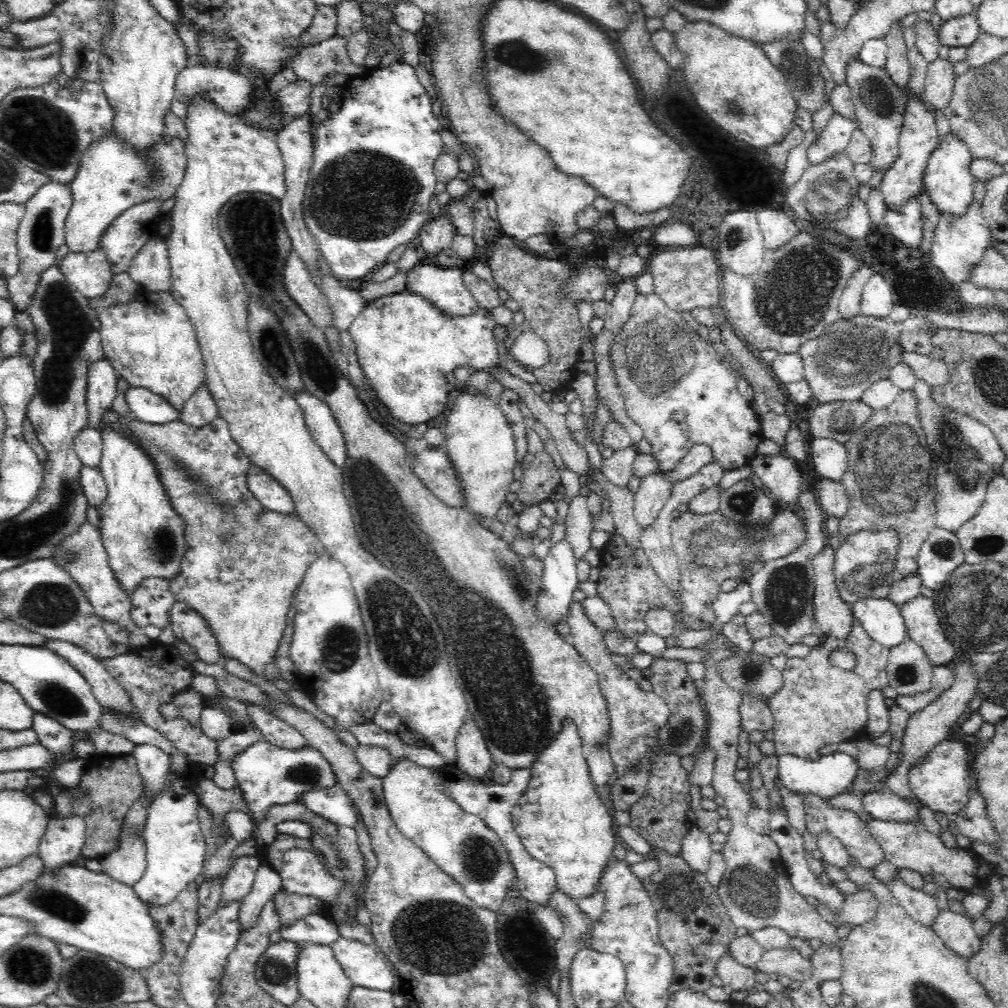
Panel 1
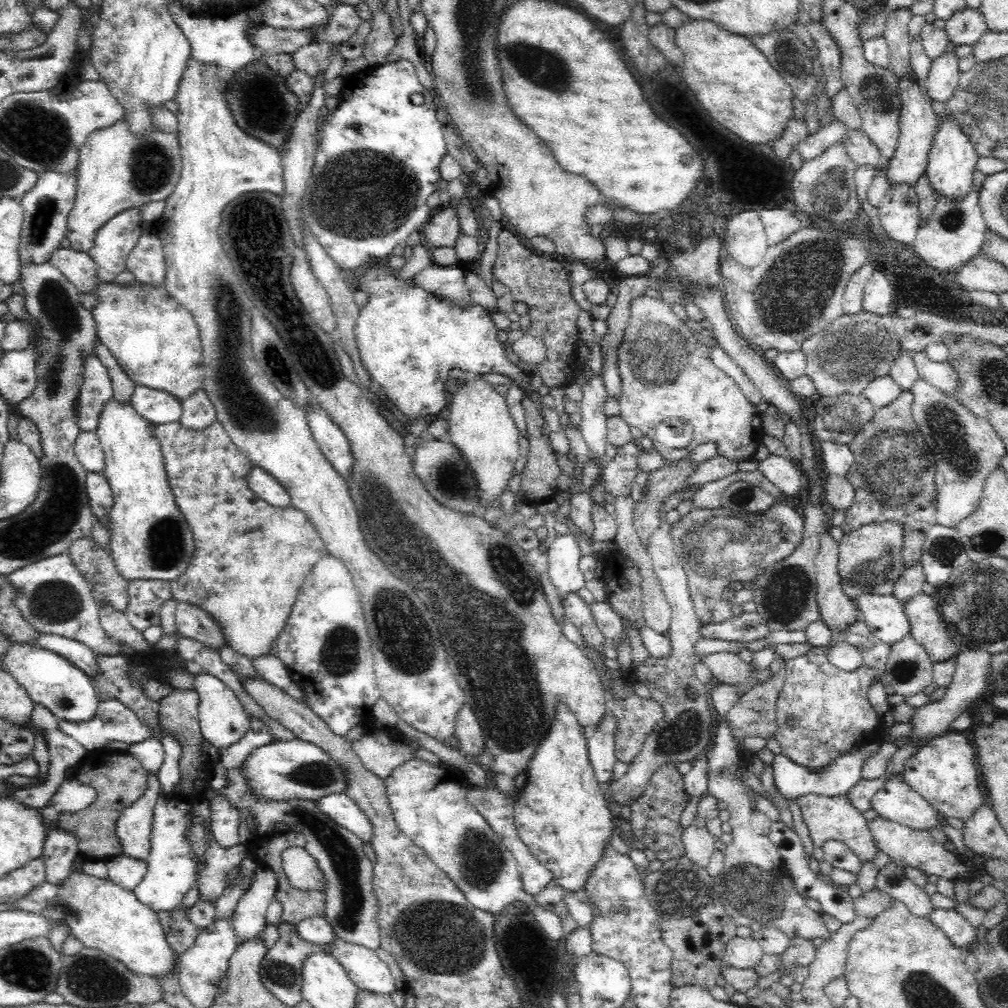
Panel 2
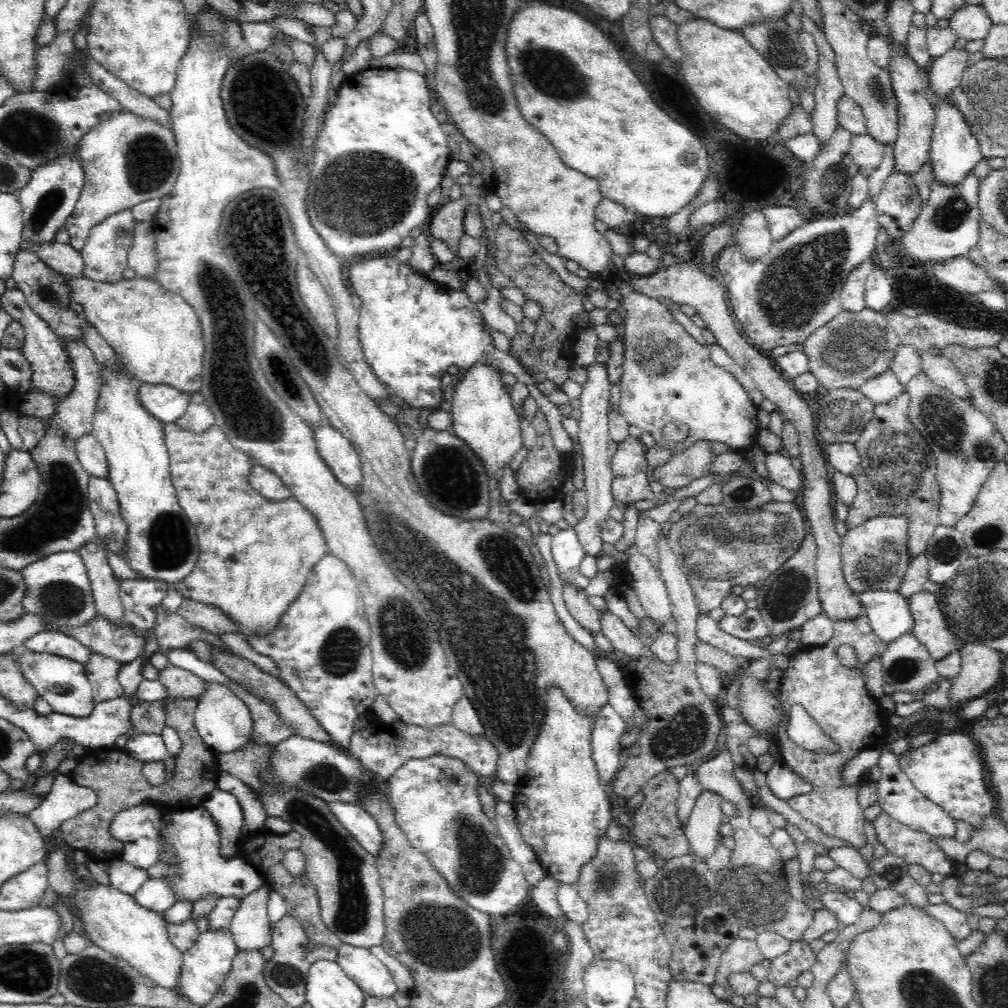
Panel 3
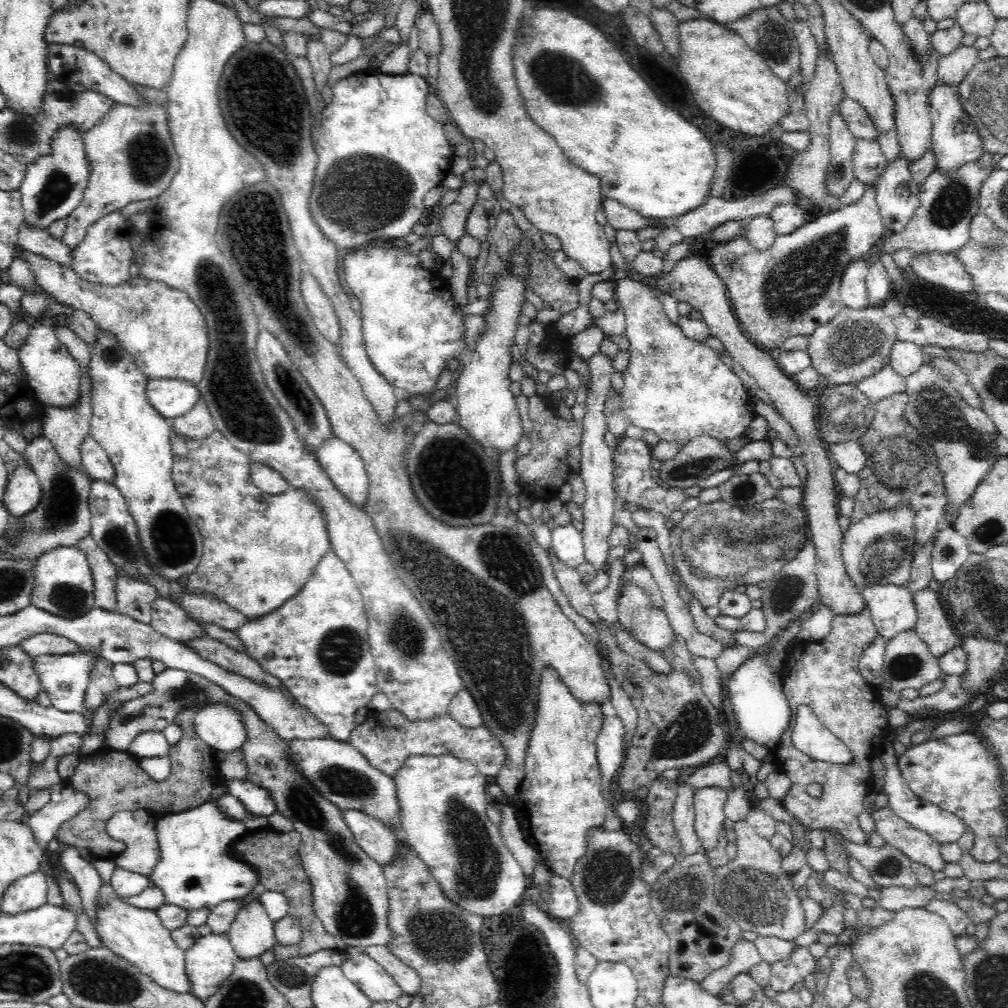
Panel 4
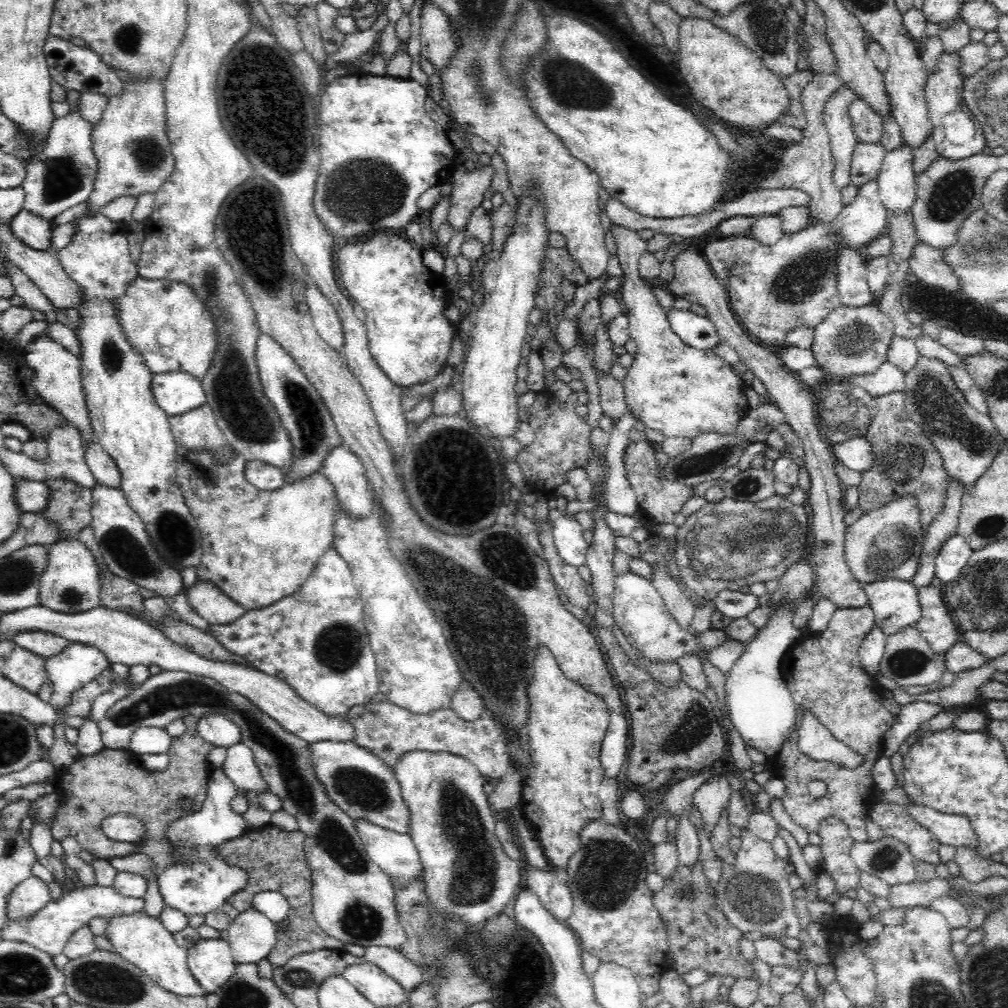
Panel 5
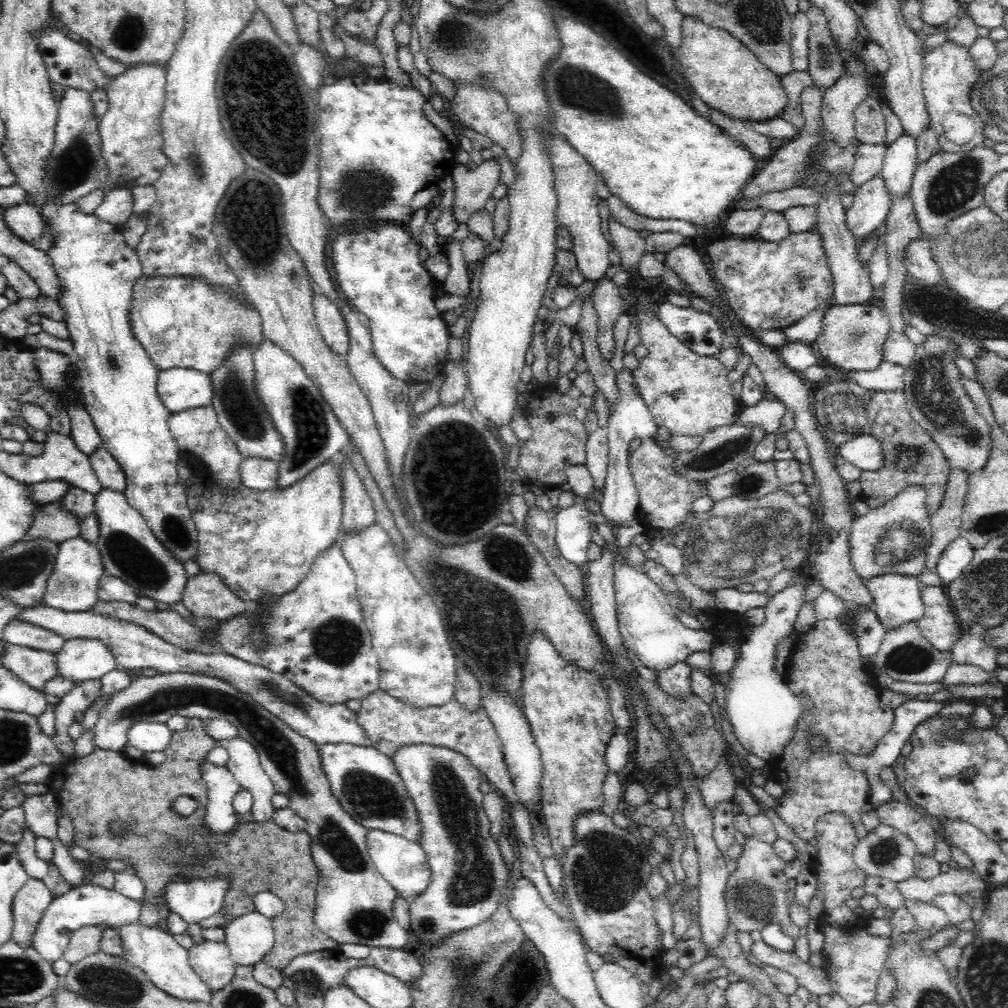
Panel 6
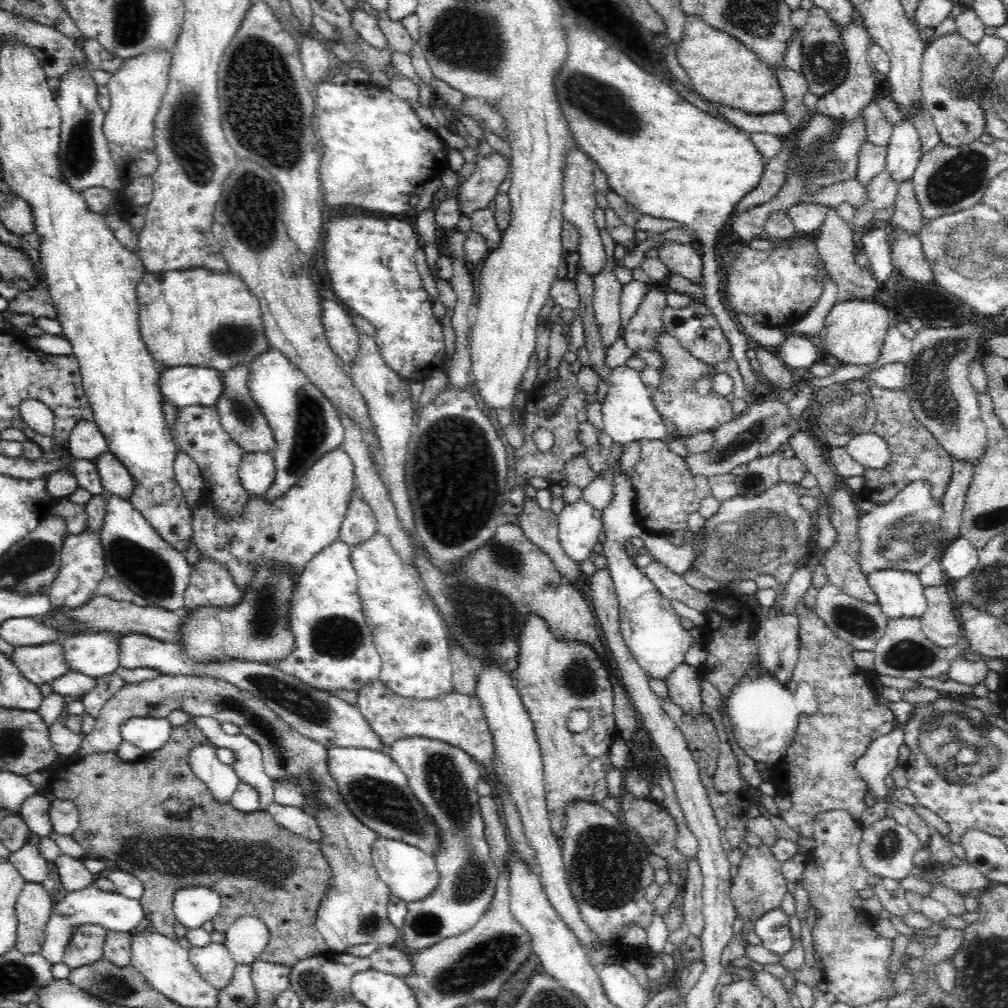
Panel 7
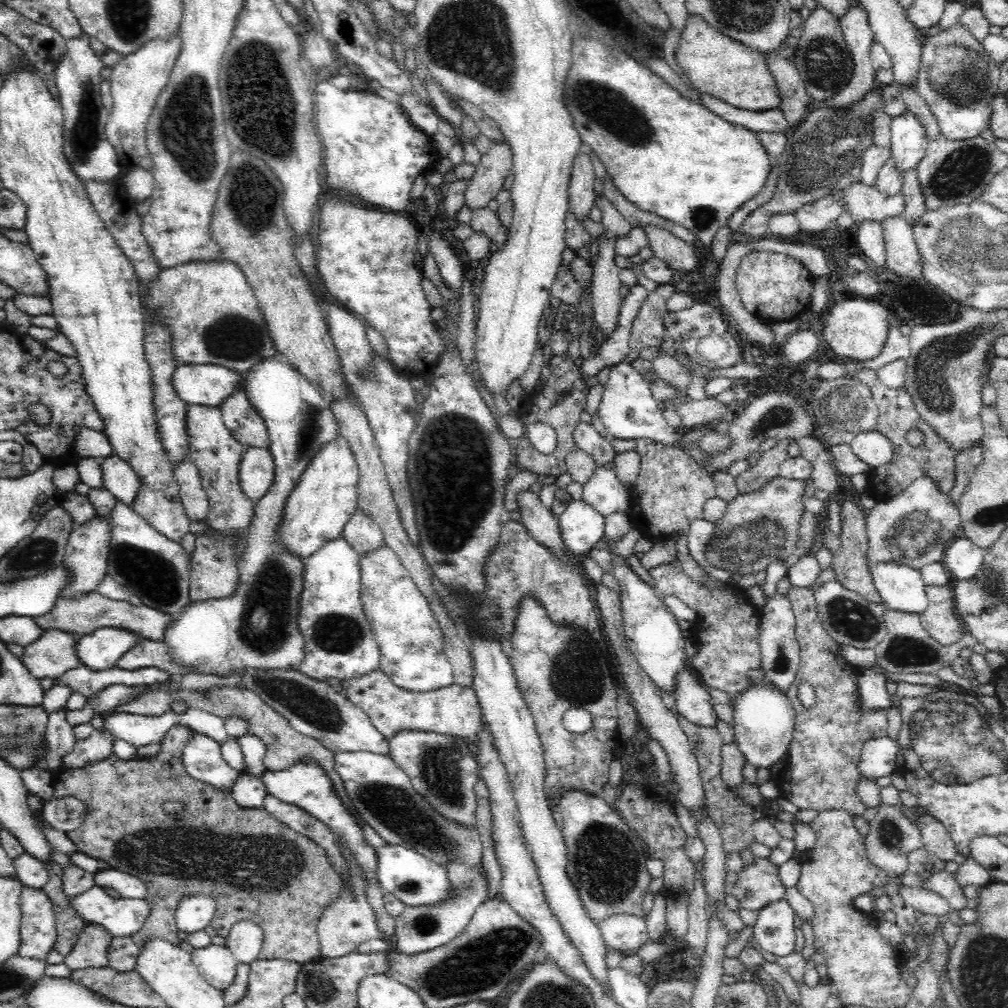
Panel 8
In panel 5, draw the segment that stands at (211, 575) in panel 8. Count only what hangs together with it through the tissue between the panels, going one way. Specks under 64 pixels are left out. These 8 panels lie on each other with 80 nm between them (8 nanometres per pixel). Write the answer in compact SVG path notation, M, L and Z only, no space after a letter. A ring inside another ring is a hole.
M197 579L191 586L188 585L185 597L188 604L209 624L232 624L247 612L246 608L206 580Z

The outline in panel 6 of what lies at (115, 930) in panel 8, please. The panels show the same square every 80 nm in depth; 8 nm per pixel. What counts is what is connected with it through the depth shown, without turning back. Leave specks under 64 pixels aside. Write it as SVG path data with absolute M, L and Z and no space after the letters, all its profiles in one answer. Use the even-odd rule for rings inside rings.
M84 884L68 890L63 896L54 899L39 919L32 935L33 948L49 963L62 958L67 949L71 934L80 927L105 924L109 928L134 923L141 915L142 904L114 890L106 890L93 884Z

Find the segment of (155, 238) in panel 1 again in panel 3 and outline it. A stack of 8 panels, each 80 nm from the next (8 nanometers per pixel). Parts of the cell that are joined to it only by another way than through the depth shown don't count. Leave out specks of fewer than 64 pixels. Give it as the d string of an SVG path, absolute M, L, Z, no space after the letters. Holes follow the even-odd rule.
M134 219L133 229L134 229L133 243L127 254L128 265L130 265L129 269L130 270L132 269L132 271L136 271L137 277L153 279L157 268L156 255L154 255L153 227L149 221Z

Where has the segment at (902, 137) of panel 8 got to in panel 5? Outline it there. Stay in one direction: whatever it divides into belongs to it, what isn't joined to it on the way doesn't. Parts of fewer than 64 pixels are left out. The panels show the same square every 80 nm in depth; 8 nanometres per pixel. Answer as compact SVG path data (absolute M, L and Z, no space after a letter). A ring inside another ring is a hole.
M902 144L887 151L879 175L879 197L887 214L902 213L914 204L915 178L913 169L914 148Z

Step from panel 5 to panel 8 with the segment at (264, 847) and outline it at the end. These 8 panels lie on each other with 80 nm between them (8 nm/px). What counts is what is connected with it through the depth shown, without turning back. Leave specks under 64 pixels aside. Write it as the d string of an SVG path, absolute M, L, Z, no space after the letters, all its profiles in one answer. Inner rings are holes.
M174 725L172 728L168 729L168 732L166 732L162 738L164 744L162 753L158 754L158 756L154 756L154 758L123 760L112 755L110 758L104 759L103 762L98 764L88 764L86 768L68 770L68 772L60 773L53 782L54 789L52 798L75 797L88 804L90 808L90 814L84 820L82 826L76 828L76 830L66 832L65 835L68 835L68 839L76 845L78 851L95 858L98 862L105 862L110 865L111 868L132 874L136 876L136 878L140 878L140 880L146 884L147 894L144 901L148 902L151 906L151 913L145 920L142 930L135 932L134 936L131 936L131 939L140 947L151 938L166 939L166 941L179 946L181 940L178 939L176 935L179 930L175 923L175 910L178 908L179 902L184 898L204 894L208 895L209 898L212 898L214 903L216 903L216 906L214 906L214 916L210 924L216 931L216 934L227 938L231 926L245 920L252 921L252 923L262 929L263 948L258 954L258 960L282 958L287 961L303 964L318 959L318 954L321 953L321 946L317 935L317 924L325 908L342 890L340 875L334 872L333 867L330 866L329 858L326 857L325 850L322 849L321 846L318 846L311 838L283 825L282 822L279 822L274 816L270 815L263 806L254 809L242 808L242 806L234 801L234 795L232 795L233 789L227 793L219 792L211 785L199 782L190 777L185 772L185 767L183 766L183 751L185 750L186 742L192 736L193 731L189 727Z

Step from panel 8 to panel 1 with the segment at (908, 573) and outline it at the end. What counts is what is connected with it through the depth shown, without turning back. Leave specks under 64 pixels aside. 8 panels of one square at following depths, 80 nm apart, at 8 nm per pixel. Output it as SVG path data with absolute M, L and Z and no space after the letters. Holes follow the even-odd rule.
M863 598L852 604L854 622L858 622L874 641L890 649L907 636L901 607L889 598Z

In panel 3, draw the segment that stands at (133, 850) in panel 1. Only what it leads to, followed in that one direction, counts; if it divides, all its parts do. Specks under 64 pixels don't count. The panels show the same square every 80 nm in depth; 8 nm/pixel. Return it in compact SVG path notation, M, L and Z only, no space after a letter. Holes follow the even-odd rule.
M120 858L108 861L107 873L110 878L111 887L117 888L119 892L133 897L136 892L149 880L147 871L134 868L132 865L120 861Z

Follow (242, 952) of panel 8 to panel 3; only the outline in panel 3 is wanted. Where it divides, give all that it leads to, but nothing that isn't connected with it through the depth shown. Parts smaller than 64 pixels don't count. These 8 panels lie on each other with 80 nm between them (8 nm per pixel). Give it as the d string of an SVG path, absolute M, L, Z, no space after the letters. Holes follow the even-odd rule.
M265 884L258 891L252 892L250 896L246 896L246 898L241 900L240 906L229 926L238 951L261 951L265 946L272 945L273 925L269 921L266 904L270 892L271 889Z

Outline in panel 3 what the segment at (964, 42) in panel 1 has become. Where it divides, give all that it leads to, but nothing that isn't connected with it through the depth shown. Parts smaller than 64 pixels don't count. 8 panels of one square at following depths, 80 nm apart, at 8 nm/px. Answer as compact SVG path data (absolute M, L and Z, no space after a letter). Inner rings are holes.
M965 4L950 19L949 27L964 40L982 40L994 25L981 4Z

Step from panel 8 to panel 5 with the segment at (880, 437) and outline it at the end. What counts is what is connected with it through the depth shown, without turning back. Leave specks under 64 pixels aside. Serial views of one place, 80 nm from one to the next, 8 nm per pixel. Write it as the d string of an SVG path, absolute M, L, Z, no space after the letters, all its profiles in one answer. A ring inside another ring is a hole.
M854 437L834 445L832 453L836 460L858 472L866 471L873 465L873 446L865 437Z

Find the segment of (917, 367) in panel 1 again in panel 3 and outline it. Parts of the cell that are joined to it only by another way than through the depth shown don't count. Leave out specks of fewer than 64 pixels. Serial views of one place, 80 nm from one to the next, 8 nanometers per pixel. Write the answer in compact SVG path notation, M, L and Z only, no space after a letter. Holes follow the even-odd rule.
M930 350L924 351L921 357L921 370L934 384L970 403L969 388L963 374L951 360L942 355L932 354Z

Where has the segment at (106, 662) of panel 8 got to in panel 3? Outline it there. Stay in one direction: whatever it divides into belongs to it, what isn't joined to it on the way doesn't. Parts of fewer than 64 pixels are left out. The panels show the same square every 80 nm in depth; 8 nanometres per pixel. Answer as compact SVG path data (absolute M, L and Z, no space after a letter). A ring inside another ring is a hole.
M23 645L16 652L19 670L23 678L35 689L37 696L44 698L54 712L84 718L90 716L94 708L92 687L89 684L84 664L55 654L30 653Z

